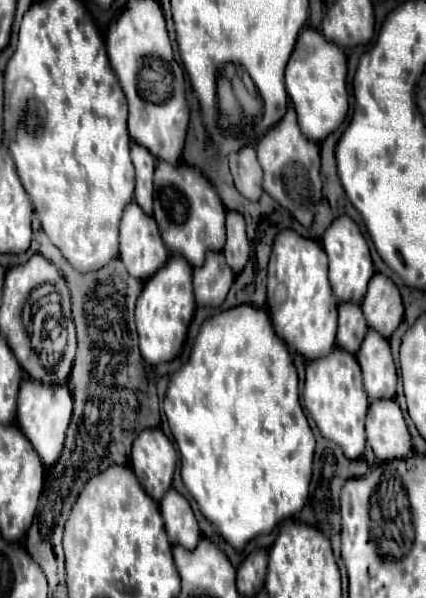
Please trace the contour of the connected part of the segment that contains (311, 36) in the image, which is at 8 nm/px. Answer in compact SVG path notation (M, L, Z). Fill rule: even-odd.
M305 28L295 44L295 50L285 68L285 86L291 98L291 104L297 112L299 128L307 140L323 142L331 132L335 132L349 112L349 94L347 94L347 58L341 48L327 42L323 34L313 28Z

